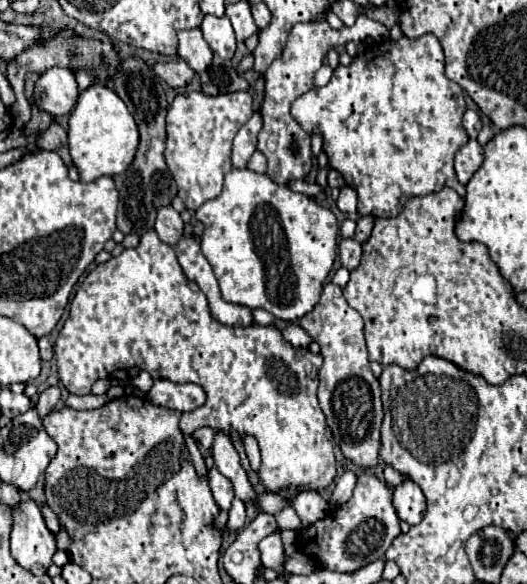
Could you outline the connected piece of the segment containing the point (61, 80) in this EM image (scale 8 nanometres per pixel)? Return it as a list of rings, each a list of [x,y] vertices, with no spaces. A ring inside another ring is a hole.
[[[51,67],[35,83],[35,103],[55,117],[69,113],[77,97],[79,87],[71,69]]]

